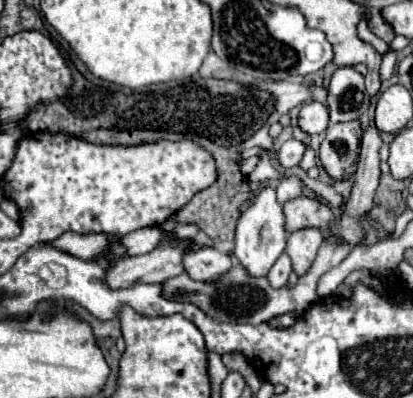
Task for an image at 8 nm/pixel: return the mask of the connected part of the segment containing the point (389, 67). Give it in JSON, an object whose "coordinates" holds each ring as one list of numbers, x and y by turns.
{"coordinates":[[390,51,383,56,382,64,380,67,381,80,388,80,394,73,397,61,397,51]]}

